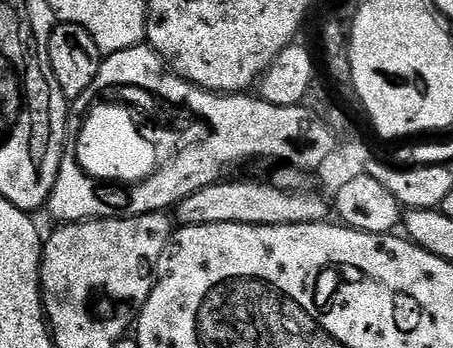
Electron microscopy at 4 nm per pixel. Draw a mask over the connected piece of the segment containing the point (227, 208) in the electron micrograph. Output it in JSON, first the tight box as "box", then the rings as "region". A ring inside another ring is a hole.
{"box":[173,181,329,227],"region":[[[220,181],[186,195],[173,208],[173,219],[179,227],[217,225],[218,223],[244,223],[268,227],[286,223],[322,223],[328,218],[329,203],[319,195],[303,195],[267,183],[227,183]]]}

